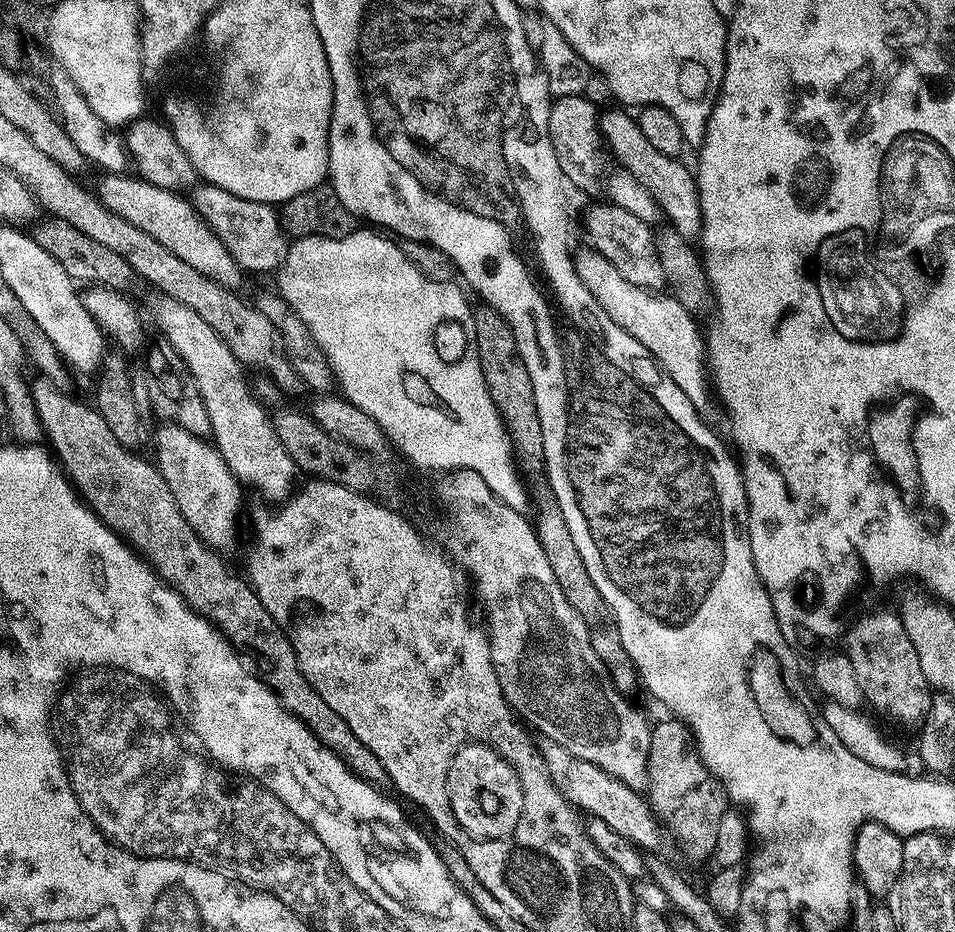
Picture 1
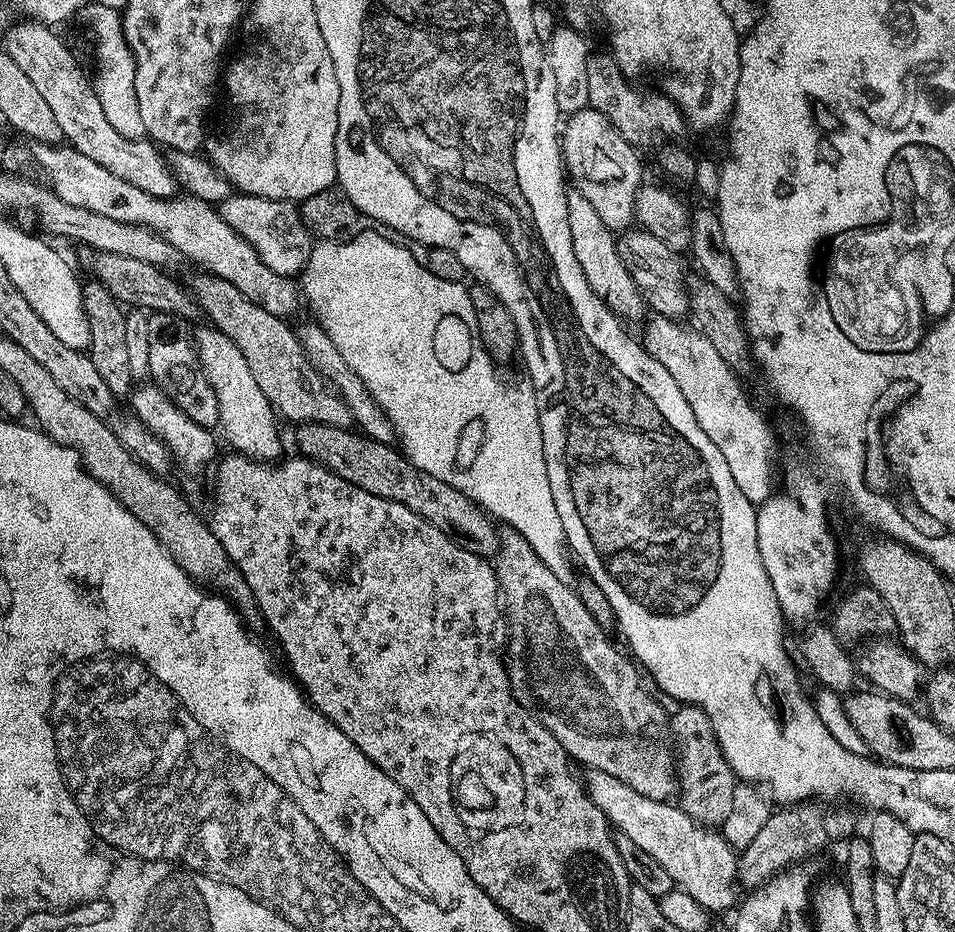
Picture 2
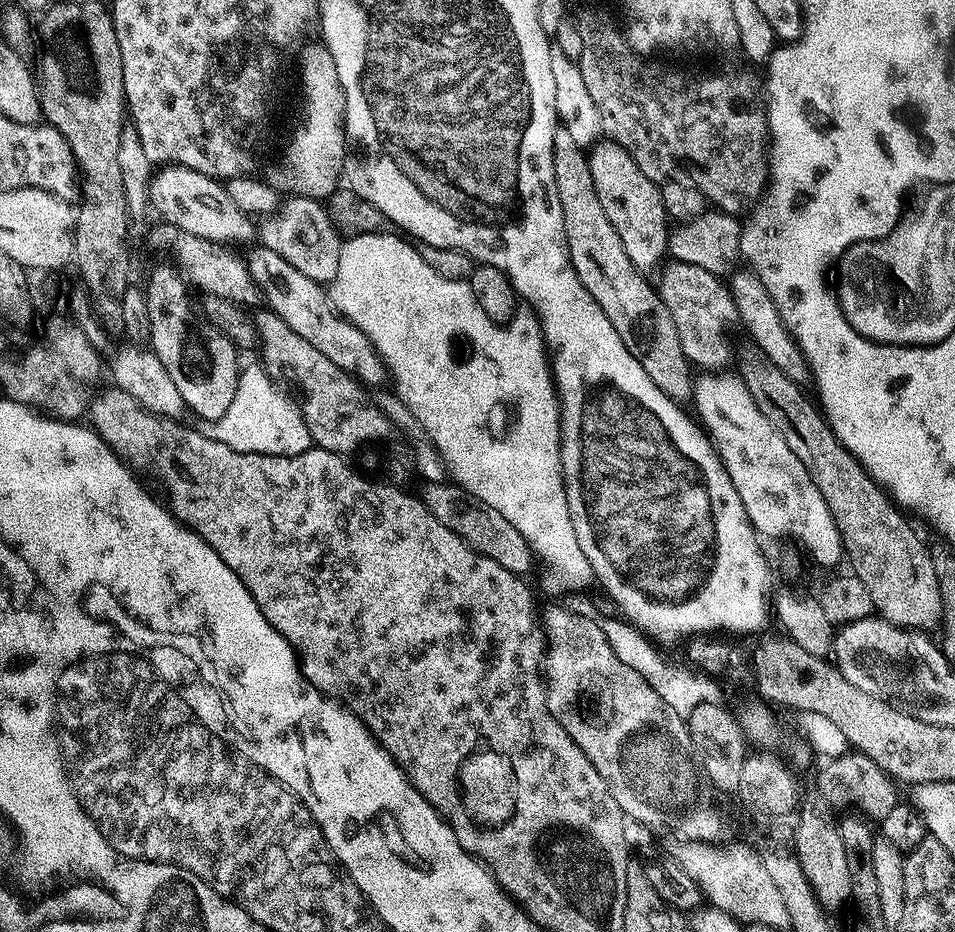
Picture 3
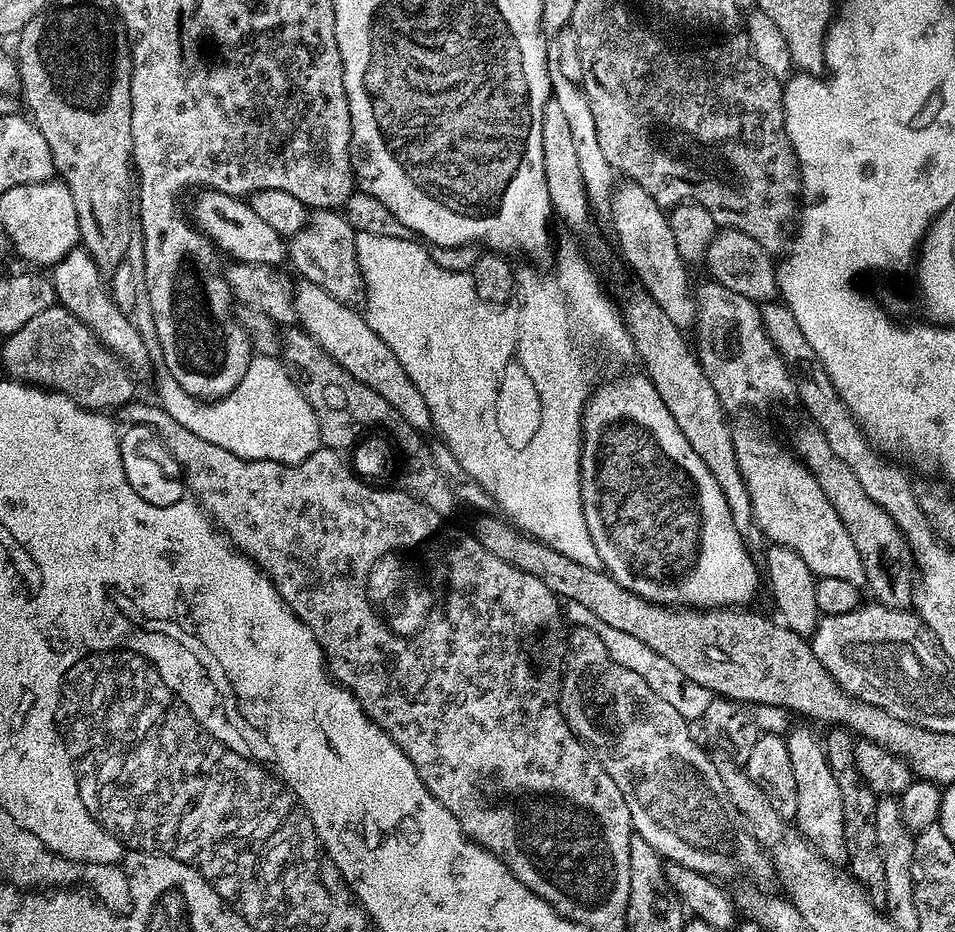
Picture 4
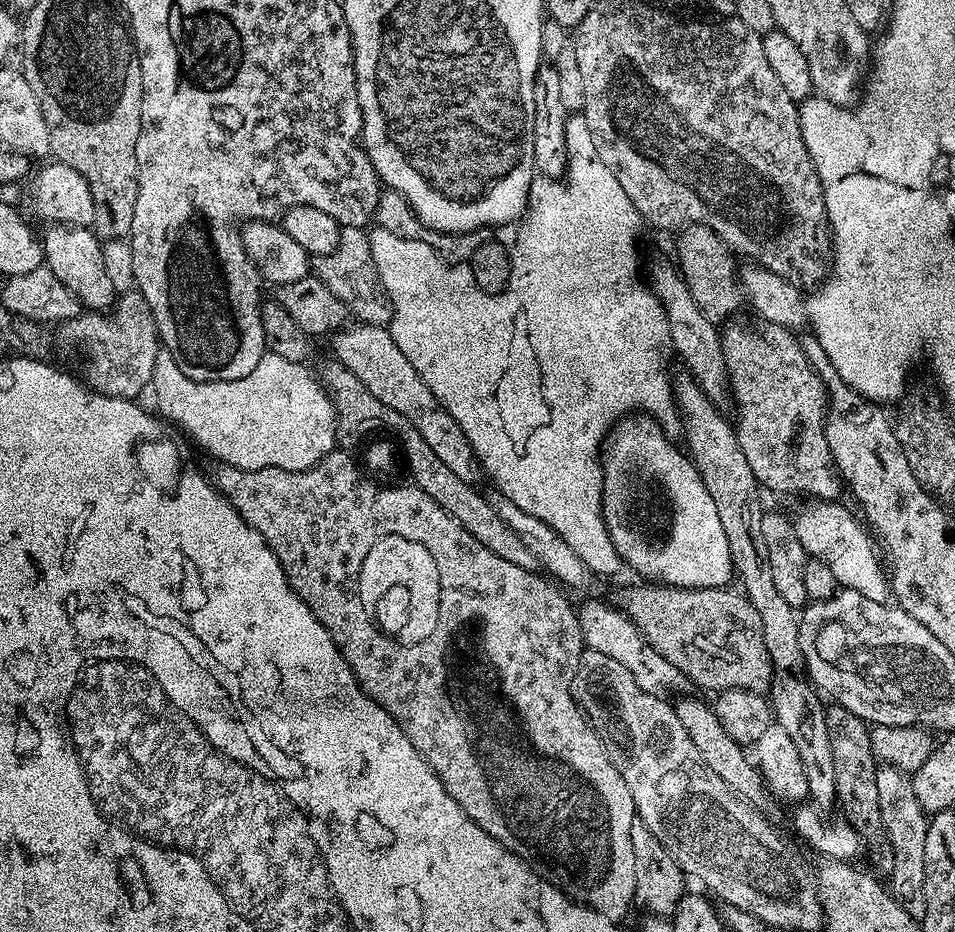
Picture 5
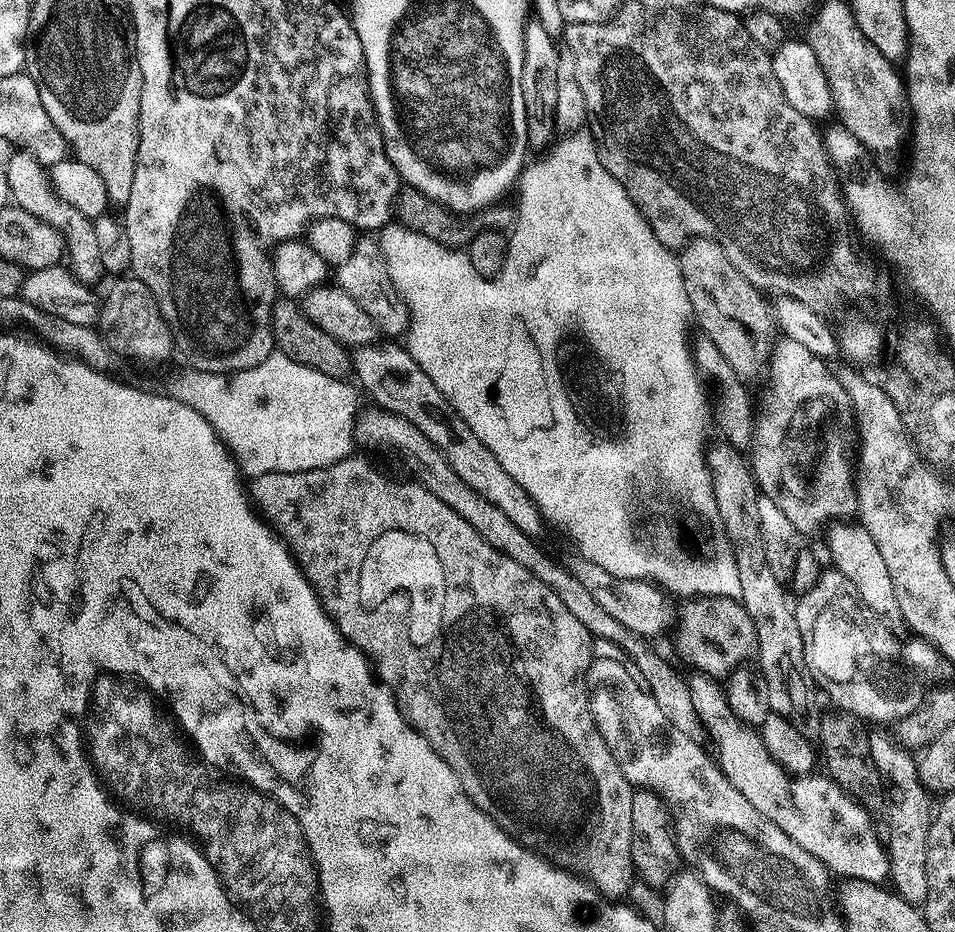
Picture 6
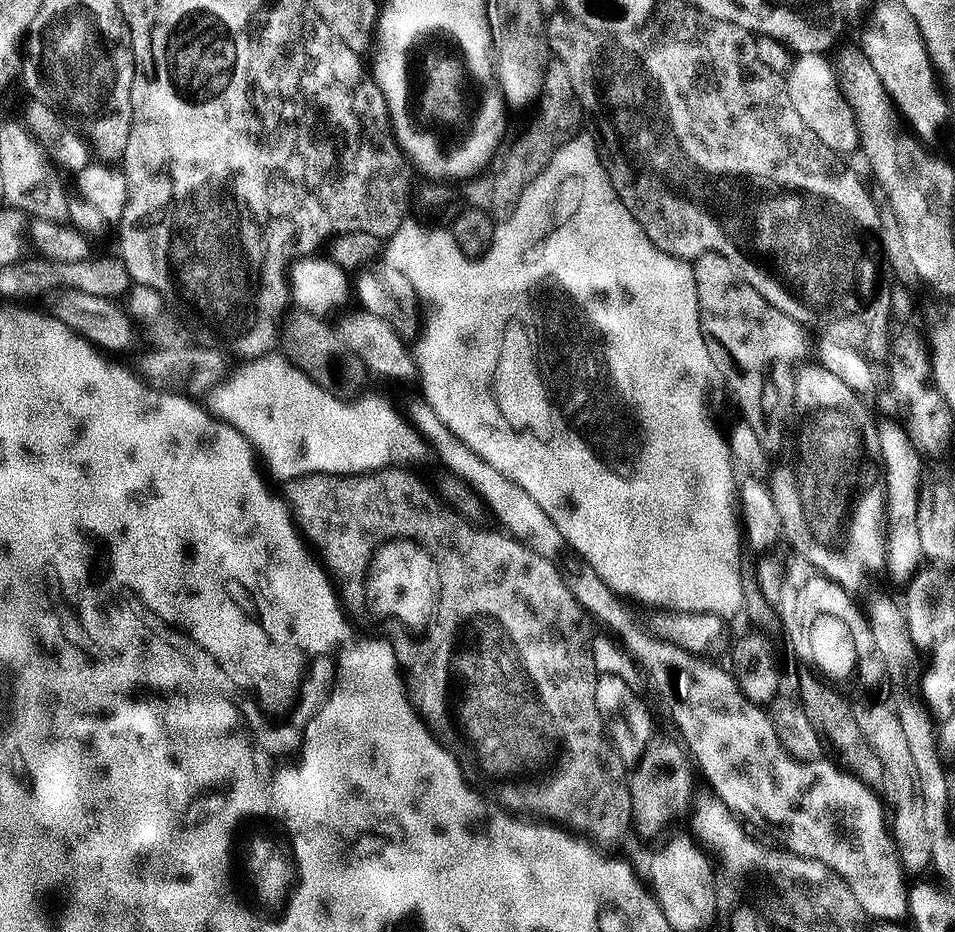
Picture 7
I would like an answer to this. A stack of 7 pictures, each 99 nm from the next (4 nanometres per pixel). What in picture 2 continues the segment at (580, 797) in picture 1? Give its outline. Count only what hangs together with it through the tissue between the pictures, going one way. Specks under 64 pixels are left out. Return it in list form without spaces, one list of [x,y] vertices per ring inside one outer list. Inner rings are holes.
[[[589,771],[586,776],[588,796],[602,810],[616,832],[626,834],[646,854],[653,858],[670,874],[673,885],[680,888],[705,911],[722,912],[733,908],[739,901],[739,859],[735,849],[715,829],[696,823],[675,803],[666,800],[651,800],[646,794],[638,794],[634,786],[618,782],[605,772]]]

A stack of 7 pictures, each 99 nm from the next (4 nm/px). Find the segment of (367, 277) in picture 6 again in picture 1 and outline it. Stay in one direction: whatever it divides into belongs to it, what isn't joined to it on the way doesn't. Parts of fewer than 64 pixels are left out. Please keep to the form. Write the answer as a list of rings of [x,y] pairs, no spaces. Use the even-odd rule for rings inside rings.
[[[197,183],[191,189],[190,201],[196,213],[207,222],[210,230],[218,234],[222,246],[230,250],[236,265],[245,273],[275,273],[284,255],[288,252],[289,241],[286,239],[284,226],[280,222],[277,209],[271,204],[250,202],[250,198],[238,198],[230,190],[222,190],[213,184]]]

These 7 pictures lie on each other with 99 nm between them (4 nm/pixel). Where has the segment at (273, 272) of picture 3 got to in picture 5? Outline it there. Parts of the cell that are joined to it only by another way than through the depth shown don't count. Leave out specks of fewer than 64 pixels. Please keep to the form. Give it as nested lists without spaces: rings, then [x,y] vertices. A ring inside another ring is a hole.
[[[352,322],[335,333],[330,343],[336,351],[333,352],[335,359],[344,364],[346,370],[353,372],[358,382],[362,382],[362,386],[366,386],[366,390],[370,390],[370,394],[378,398],[378,402],[390,406],[390,410],[398,410],[398,414],[402,414],[402,418],[406,418],[406,422],[410,422],[410,426],[414,426],[414,430],[418,430],[418,434],[426,438],[427,444],[434,449],[434,454],[438,454],[438,458],[442,458],[442,462],[446,462],[446,466],[450,466],[450,470],[454,470],[458,478],[469,482],[481,479],[482,469],[462,426],[458,426],[458,422],[450,418],[442,402],[434,398],[430,386],[426,386],[418,370],[410,366],[410,358],[406,358],[406,354],[398,350],[398,342],[394,342],[387,327]]]

